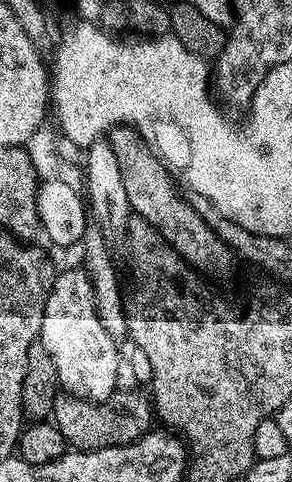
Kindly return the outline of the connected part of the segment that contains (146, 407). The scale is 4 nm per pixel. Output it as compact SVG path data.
M60 391L53 399L50 417L58 427L58 431L62 431L65 442L73 450L82 453L129 445L144 436L154 425L154 409L149 398L145 394L143 397L140 393L123 393L123 391L117 391L107 401L99 403Z

